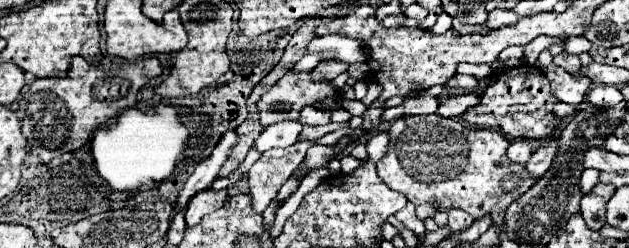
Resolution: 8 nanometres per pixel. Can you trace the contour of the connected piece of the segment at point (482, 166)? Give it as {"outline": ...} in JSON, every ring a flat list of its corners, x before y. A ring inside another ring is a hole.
{"outline":[[401,117,397,121,391,123,389,127,389,147,387,153,383,155,383,159,377,161,377,173,379,177,395,191,403,193,413,205,423,205,423,203,433,203,435,207,459,207,465,209,467,213,471,213,473,219,483,219,485,215,491,215,493,225,503,225,505,223,505,211,507,207,521,197,529,187,533,187,537,183,537,177,533,177,525,165,519,163,511,163,505,155,505,149,509,147,509,141,489,129,479,129,479,127,469,127,457,121,457,129,461,129,461,133,465,133,465,169,461,169,461,173,457,173,457,177,449,177,449,181,437,181,437,185,421,185,421,181,413,181,413,177,409,177,409,173,405,173,405,169,401,169,401,161,397,161,397,137,401,137,401,129,405,129,405,125,409,125,409,117],[509,173,519,173,525,175,523,177,523,185,517,187,513,193,505,193,499,185,503,175]]}

